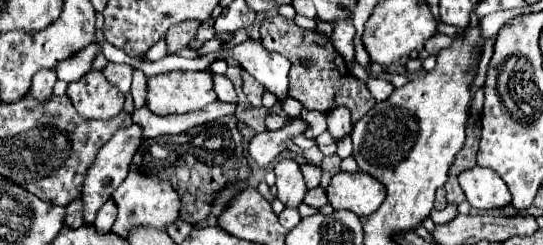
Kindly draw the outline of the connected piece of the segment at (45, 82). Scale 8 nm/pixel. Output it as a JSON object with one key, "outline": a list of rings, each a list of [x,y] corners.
{"outline":[[[39,70],[39,74],[35,74],[33,84],[31,84],[31,94],[39,100],[45,102],[51,98],[51,88],[57,82],[55,70]]]}

